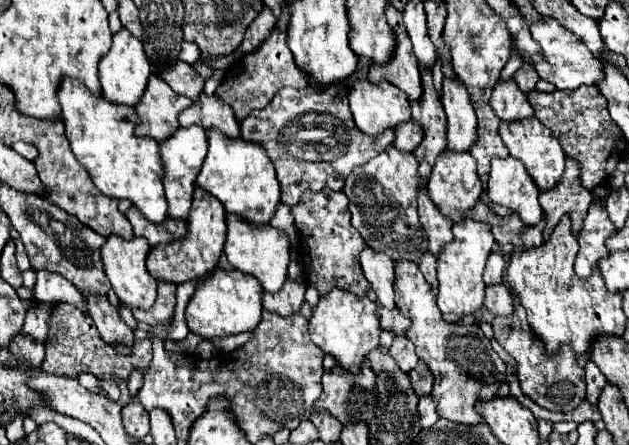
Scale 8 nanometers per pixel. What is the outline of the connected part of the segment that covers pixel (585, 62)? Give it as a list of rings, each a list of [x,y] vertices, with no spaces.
[[[544,17],[544,23],[542,25],[536,25],[532,31],[532,37],[538,41],[538,45],[542,47],[542,53],[538,57],[532,57],[532,59],[524,59],[524,57],[518,57],[516,53],[510,55],[510,61],[504,65],[502,73],[500,73],[500,79],[502,81],[508,81],[514,77],[514,73],[518,71],[518,67],[524,63],[524,61],[532,61],[536,65],[536,71],[540,75],[540,79],[546,79],[550,83],[556,85],[556,89],[566,89],[566,91],[574,91],[578,89],[580,85],[598,85],[604,81],[604,65],[600,59],[596,59],[588,49],[586,45],[580,45],[580,41],[568,33],[568,29],[562,29],[562,25],[550,21],[548,17]]]

